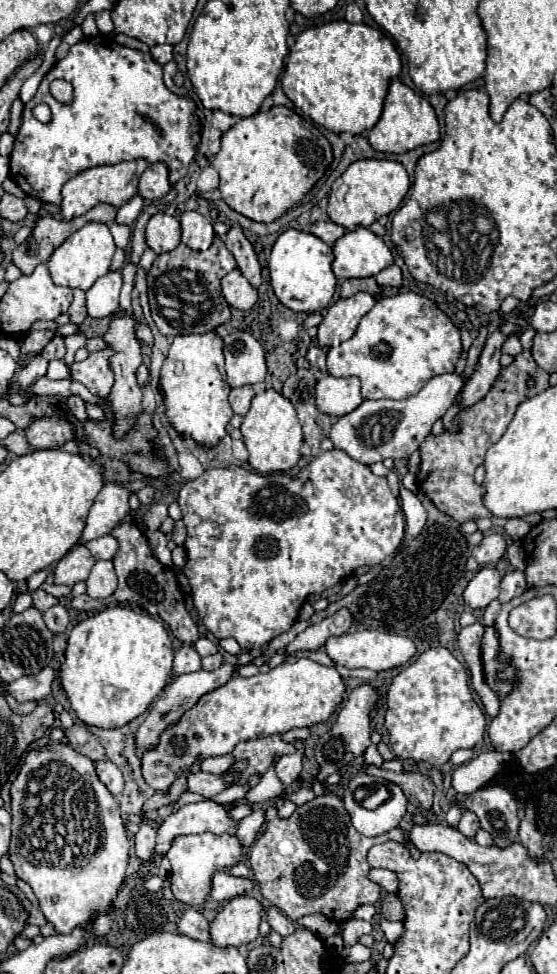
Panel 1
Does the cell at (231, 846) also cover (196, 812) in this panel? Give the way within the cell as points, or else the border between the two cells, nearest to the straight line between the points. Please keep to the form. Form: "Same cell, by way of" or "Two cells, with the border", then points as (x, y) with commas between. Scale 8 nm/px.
Two cells, with the border (166, 856), (173, 841), (183, 835), (201, 834), (207, 831), (215, 833), (215, 835), (222, 835), (223, 833), (235, 834)

